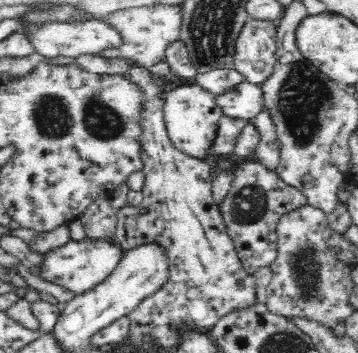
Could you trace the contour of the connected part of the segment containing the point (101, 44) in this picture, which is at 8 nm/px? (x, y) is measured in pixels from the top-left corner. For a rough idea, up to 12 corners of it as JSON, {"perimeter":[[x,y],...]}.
{"perimeter":[[107,20],[49,23],[29,38],[41,57],[99,54],[122,45]]}

